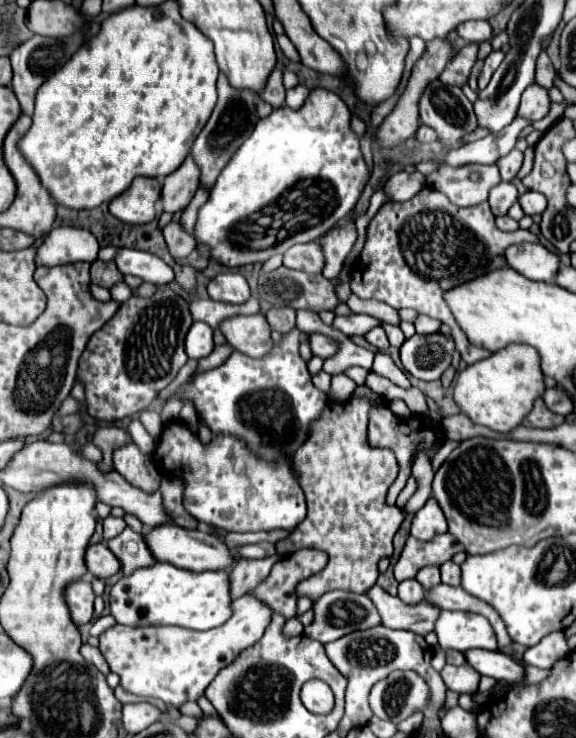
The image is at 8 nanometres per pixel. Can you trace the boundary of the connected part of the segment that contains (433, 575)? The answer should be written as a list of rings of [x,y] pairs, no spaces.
[[[426,566],[426,568],[422,568],[422,570],[418,572],[416,580],[418,580],[424,588],[436,586],[436,584],[440,582],[440,570],[438,570],[438,566]]]

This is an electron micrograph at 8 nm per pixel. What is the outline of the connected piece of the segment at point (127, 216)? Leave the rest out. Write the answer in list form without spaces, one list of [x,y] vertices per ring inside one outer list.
[[[136,178],[126,192],[110,202],[110,214],[126,224],[148,224],[156,218],[160,184],[156,178]]]

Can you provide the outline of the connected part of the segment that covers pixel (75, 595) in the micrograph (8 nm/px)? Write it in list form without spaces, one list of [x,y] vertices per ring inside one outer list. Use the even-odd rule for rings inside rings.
[[[74,580],[64,588],[64,598],[70,610],[70,616],[74,624],[88,624],[92,620],[92,604],[94,604],[94,592],[90,582]]]

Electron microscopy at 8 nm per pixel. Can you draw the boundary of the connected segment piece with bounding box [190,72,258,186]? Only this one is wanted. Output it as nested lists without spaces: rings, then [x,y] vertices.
[[[218,76],[218,102],[214,106],[214,112],[210,116],[210,120],[206,122],[206,126],[202,128],[200,136],[196,138],[194,146],[192,146],[192,156],[196,160],[196,164],[202,170],[200,182],[212,186],[214,180],[218,178],[218,174],[222,172],[222,168],[228,164],[228,160],[234,156],[234,152],[240,148],[240,144],[252,134],[256,122],[258,122],[258,114],[256,114],[256,102],[254,102],[256,94],[250,92],[248,88],[234,88],[230,86],[230,82],[226,80],[226,76]]]

